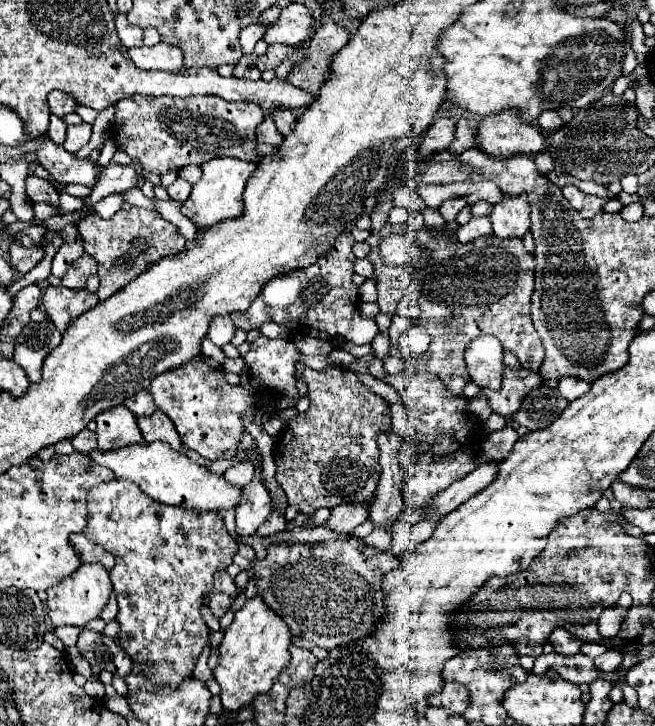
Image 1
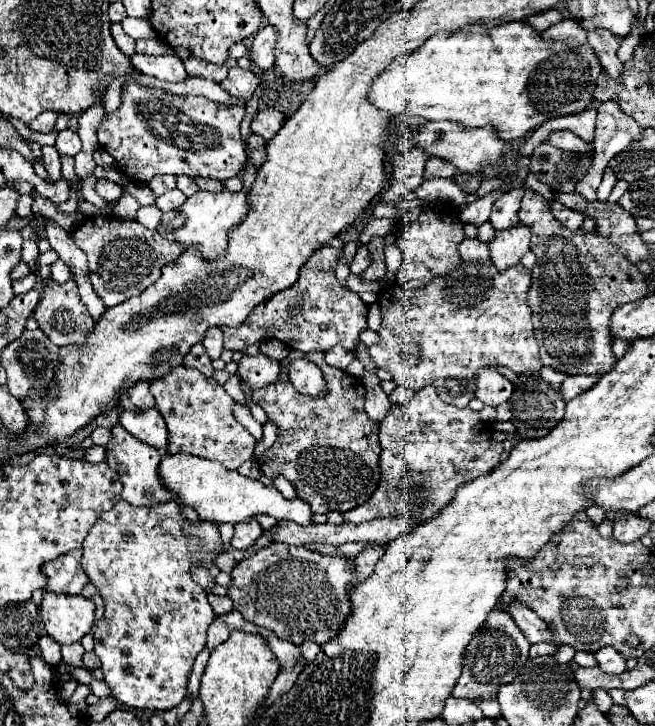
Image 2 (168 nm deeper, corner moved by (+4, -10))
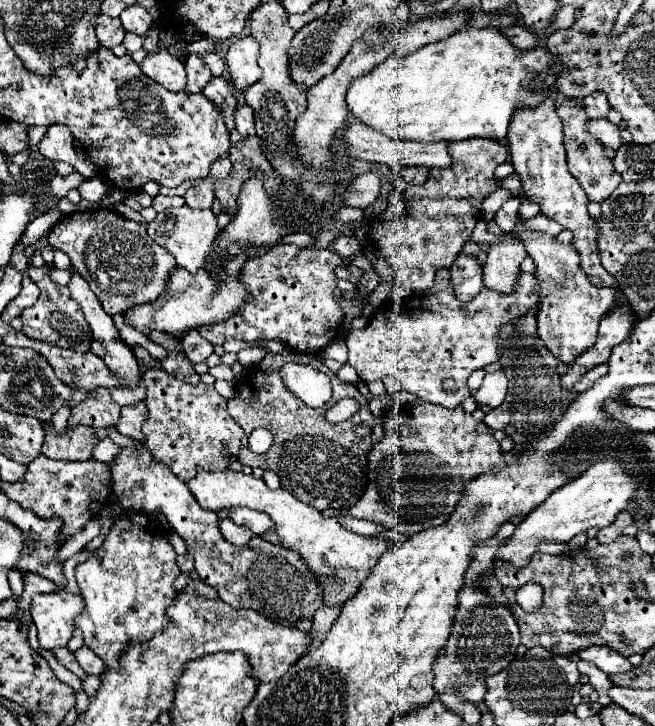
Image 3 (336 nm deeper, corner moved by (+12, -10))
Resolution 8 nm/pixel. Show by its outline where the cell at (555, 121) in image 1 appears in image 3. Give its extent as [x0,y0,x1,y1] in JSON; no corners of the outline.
[558,99,622,203]

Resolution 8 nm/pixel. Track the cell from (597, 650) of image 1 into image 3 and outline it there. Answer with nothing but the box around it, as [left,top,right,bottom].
[577,659,612,707]

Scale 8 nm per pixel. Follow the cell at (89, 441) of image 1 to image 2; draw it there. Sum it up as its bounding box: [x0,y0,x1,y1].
[84,445,104,463]

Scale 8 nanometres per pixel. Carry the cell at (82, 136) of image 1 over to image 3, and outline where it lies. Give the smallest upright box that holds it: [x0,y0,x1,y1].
[38,125,78,165]

